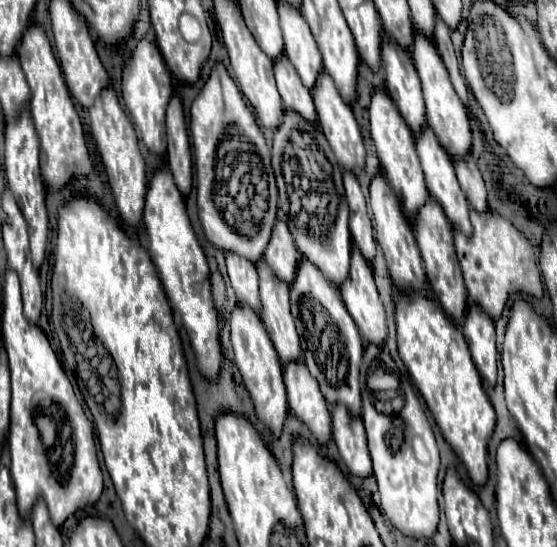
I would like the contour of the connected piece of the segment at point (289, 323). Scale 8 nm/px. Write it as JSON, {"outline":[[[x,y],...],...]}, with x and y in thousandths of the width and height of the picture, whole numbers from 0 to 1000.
{"outline":[[[469,477],[461,484],[469,514],[469,587],[494,631],[501,660],[522,664],[540,656],[537,612],[519,569],[519,525],[504,517],[487,492]]]}

